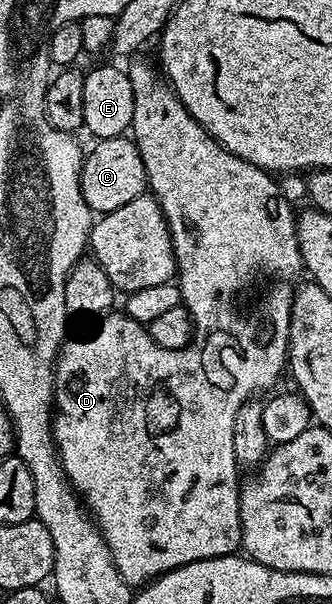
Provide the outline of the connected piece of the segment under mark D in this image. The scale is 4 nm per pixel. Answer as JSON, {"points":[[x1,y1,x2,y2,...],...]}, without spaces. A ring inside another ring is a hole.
{"points":[[135,60,134,66,129,66,128,72,132,83,132,94,135,96,135,113,131,121,130,129,132,130,133,140,138,142,138,150,140,151,140,159,144,159,144,167,146,168,146,183,149,192,158,201,158,206,162,208,162,213,166,217,166,221,170,224,170,235,174,238,174,253,202,253,202,265,206,265,206,285,198,285,198,318,192,322,192,339,183,349,165,349,160,347,152,339,149,328,141,325,139,321,134,321,131,317,127,317,125,312,110,311,105,314,97,322,98,330,95,331,91,337,78,337,67,340,62,348,58,350,58,360,54,371,54,407,56,412,52,417,52,424,54,426,54,447,58,450,58,461,62,464,62,469,66,473,66,480,69,481,71,487,74,488,75,493,78,494,81,504,88,510,89,516,93,517,94,524,102,532,102,538,108,543,112,559,116,563,116,567,120,571,120,575,126,580,127,585,131,587,141,587,154,580,155,577,162,577,164,574,184,567,193,561,203,561,204,559,212,559,213,557,228,557,239,552,242,543,242,524,240,523,240,507,238,506,238,495,240,492,240,466,238,460,234,458,234,428,236,427,236,413,240,411,240,407,244,407,244,403,251,400,255,395,262,395,258,393,269,394,275,388,274,384,281,379,282,373,284,377,284,370,288,365,288,354,290,352,290,312,294,306,294,290,296,282,299,280,298,272,303,272,304,266,302,264,302,255,300,247,298,246,298,222,296,220,295,206,288,204,284,199,284,195,280,191,277,180,266,170,256,167,252,163,248,163,244,159,240,159,236,155,232,155,223,147,214,137,211,137,206,132,204,127,200,127,200,123,196,123,196,119,192,119,192,115,184,107,184,103,178,101,178,97,174,93,174,88,170,86,170,82,165,80,163,74,157,68,154,69,146,61]]}

